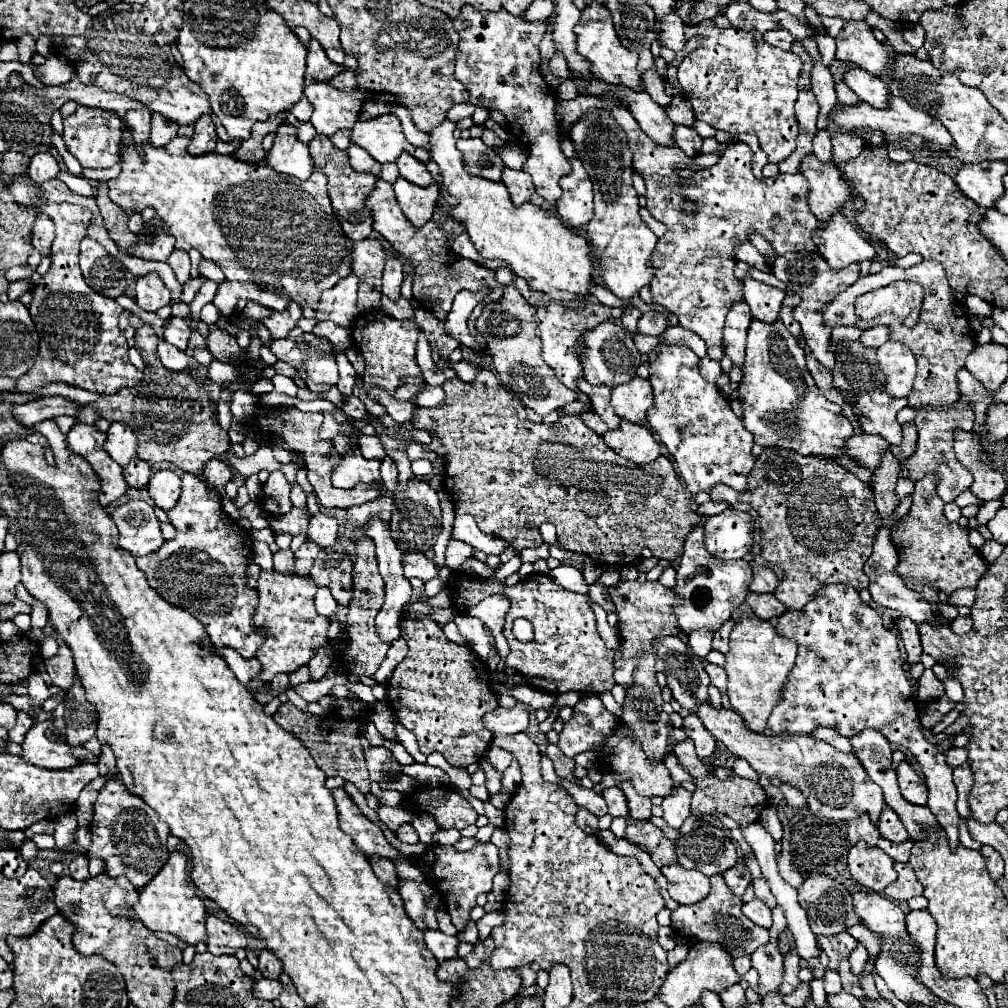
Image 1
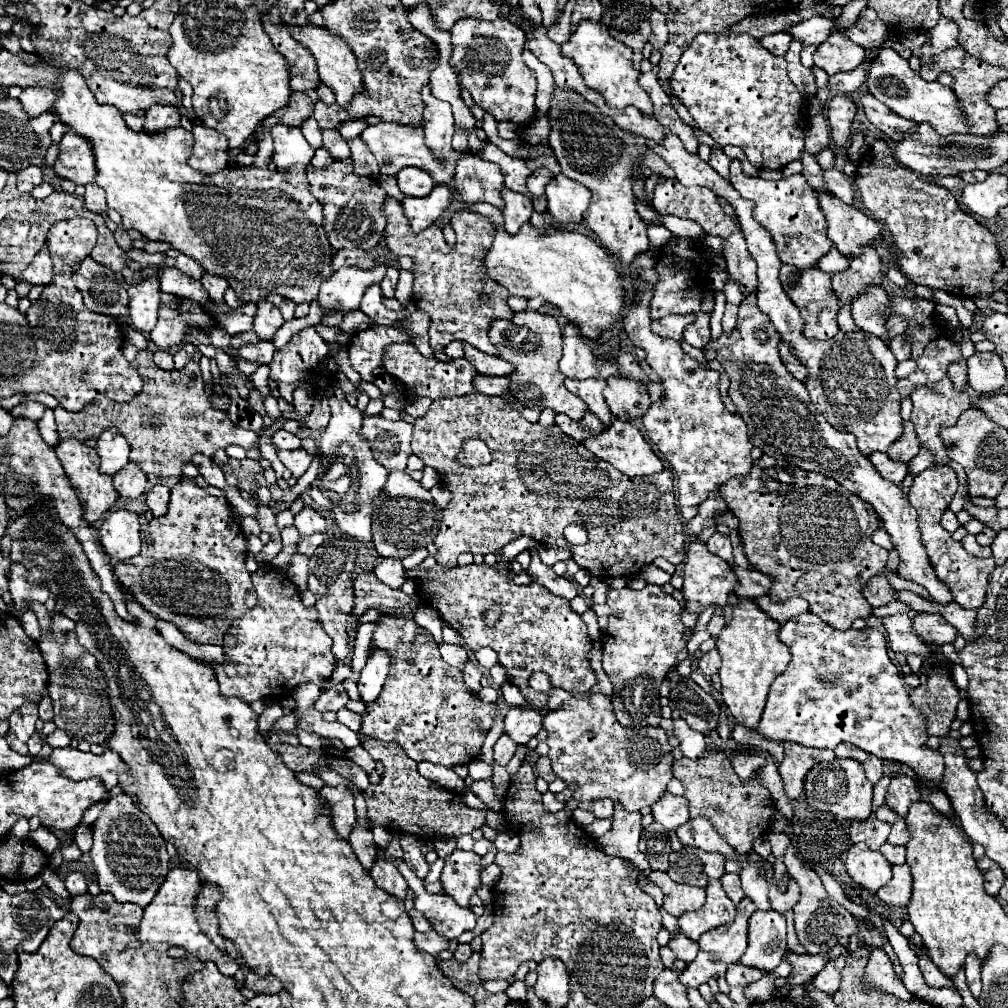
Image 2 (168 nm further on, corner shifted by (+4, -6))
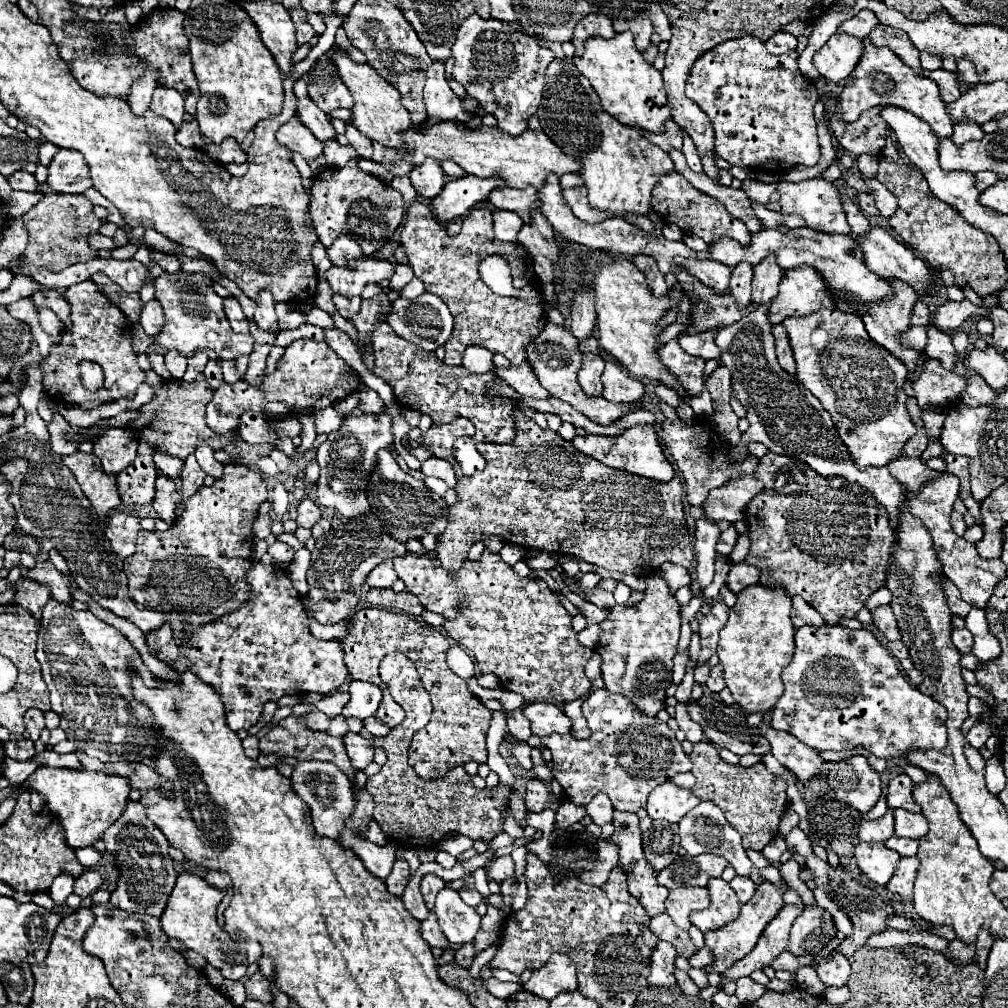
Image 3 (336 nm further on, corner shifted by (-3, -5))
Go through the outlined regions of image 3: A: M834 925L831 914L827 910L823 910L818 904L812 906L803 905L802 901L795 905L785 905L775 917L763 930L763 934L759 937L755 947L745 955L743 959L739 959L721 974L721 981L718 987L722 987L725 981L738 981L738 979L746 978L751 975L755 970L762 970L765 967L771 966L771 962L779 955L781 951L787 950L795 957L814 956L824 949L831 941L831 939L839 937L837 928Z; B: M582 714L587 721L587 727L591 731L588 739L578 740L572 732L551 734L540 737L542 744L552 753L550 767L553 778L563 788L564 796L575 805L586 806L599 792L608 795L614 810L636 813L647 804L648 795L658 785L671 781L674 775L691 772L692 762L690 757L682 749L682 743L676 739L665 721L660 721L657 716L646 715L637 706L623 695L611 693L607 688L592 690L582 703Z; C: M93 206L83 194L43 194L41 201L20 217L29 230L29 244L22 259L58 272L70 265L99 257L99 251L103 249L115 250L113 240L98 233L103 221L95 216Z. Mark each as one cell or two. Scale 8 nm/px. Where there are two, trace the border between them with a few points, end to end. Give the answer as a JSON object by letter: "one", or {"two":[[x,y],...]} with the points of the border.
{"A":{"two":[[806,907],[794,919],[790,927],[786,949]]},"B":"one","C":{"two":[[97,233],[90,233],[85,240],[98,251]]}}

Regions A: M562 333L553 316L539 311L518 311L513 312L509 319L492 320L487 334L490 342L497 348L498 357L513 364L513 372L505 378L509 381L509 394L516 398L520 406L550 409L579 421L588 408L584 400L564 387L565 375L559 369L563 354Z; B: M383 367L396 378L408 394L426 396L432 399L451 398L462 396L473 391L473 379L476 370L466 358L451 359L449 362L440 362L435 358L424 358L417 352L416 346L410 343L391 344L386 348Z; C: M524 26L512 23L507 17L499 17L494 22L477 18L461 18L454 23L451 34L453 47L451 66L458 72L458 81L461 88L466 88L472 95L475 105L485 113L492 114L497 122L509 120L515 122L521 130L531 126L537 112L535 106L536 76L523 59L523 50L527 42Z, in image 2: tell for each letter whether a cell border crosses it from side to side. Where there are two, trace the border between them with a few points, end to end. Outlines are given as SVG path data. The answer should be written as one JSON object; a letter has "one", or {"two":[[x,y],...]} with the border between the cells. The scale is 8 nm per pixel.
{"A":"one","B":"one","C":"one"}

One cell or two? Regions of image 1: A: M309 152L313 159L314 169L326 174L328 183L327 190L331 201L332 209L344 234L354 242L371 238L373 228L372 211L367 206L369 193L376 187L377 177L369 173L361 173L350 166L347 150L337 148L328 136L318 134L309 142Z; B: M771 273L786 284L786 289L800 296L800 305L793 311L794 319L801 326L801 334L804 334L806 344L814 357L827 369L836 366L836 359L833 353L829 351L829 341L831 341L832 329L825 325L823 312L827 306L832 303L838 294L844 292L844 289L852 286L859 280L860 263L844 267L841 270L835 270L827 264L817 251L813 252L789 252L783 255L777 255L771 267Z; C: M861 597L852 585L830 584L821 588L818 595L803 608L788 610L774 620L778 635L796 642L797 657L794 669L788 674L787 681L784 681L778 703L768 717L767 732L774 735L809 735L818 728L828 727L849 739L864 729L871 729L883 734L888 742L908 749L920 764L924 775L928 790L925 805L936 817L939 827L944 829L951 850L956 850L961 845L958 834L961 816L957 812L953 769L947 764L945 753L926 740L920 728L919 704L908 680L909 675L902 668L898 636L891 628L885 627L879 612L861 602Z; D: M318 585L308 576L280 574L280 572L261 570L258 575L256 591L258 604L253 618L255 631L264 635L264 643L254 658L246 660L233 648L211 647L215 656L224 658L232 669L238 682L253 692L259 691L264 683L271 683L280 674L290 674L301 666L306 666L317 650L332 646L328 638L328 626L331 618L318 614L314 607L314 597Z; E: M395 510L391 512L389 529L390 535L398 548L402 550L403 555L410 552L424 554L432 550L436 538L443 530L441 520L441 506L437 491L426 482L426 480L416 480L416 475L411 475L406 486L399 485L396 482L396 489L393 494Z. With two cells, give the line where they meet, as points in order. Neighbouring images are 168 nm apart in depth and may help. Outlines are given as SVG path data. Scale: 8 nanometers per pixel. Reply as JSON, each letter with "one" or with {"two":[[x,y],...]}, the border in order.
{"A":"one","B":"one","C":"one","D":{"two":[[255,656],[259,662],[260,671],[245,685]]},"E":"one"}

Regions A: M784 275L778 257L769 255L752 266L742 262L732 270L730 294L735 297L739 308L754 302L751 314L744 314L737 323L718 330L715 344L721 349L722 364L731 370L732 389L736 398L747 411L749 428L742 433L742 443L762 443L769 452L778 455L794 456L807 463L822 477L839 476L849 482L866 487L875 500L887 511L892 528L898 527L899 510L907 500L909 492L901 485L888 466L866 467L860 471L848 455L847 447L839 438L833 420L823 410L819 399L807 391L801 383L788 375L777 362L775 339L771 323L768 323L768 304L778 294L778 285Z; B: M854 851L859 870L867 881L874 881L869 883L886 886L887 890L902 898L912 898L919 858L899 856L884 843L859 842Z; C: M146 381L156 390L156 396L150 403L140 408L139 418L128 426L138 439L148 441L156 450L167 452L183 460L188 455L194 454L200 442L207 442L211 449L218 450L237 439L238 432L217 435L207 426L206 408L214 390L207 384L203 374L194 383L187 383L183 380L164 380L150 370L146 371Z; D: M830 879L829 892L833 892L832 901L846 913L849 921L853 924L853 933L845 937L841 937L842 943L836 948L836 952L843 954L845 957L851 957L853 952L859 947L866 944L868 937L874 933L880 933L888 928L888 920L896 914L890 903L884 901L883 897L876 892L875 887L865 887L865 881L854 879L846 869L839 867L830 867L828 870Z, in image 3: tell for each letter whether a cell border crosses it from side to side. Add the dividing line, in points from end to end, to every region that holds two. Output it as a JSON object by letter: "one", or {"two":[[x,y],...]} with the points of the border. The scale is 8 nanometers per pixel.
{"A":{"two":[[753,266],[751,278],[752,301]]},"B":{"two":[[900,856],[893,871],[886,885]]},"C":"one","D":"one"}

